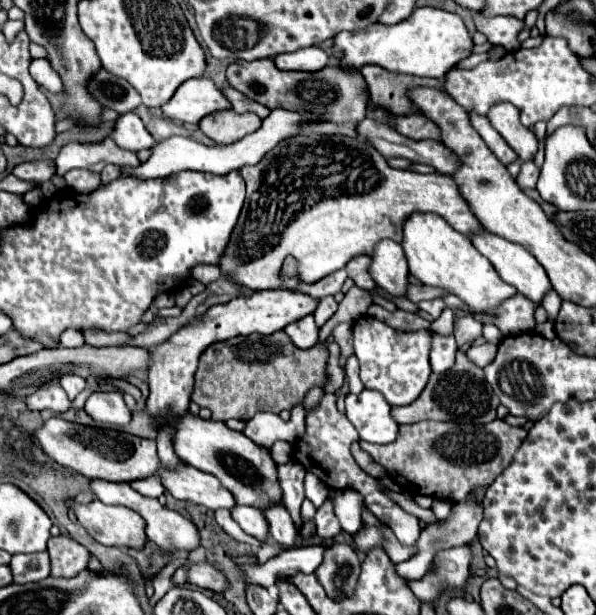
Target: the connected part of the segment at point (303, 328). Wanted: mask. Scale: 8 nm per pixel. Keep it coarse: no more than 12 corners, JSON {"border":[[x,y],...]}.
{"border":[[313,315],[285,327],[299,349],[317,343],[319,329]]}

